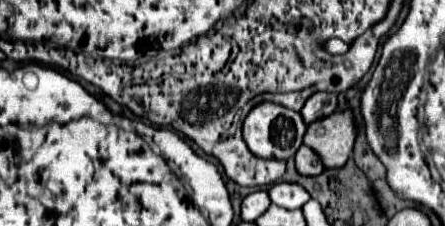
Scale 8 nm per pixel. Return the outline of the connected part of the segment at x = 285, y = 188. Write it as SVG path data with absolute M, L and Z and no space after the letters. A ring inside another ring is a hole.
M274 183L270 189L268 189L268 195L270 195L270 201L276 203L278 207L284 207L284 209L300 209L308 199L310 195L306 193L304 187L296 185L296 183Z

